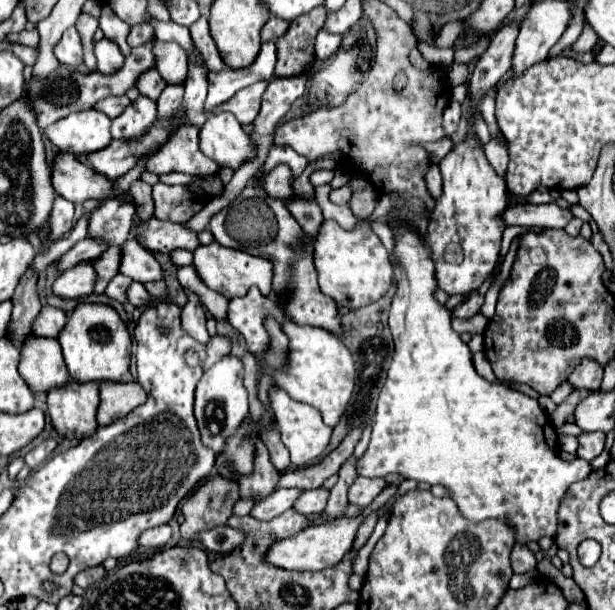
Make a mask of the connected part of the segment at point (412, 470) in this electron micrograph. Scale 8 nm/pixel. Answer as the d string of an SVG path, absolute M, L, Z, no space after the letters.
M401 220L387 222L393 238L397 292L391 302L389 328L395 340L395 356L387 372L387 382L379 394L371 442L359 460L359 474L367 478L383 478L389 472L401 474L405 480L439 484L449 490L451 500L461 514L473 522L487 518L503 520L515 530L515 542L539 542L543 536L555 536L559 520L559 504L565 490L573 482L583 480L591 466L585 460L565 462L559 456L557 432L537 400L513 390L507 384L487 382L473 368L473 356L467 344L451 328L451 310L437 302L433 258L425 246L425 236Z

